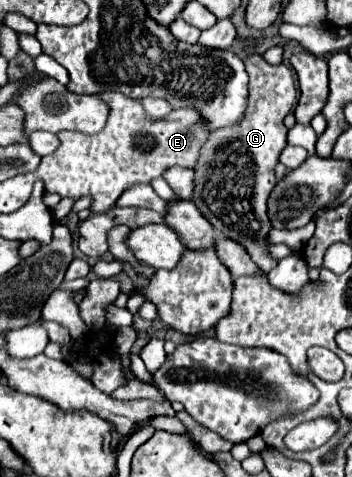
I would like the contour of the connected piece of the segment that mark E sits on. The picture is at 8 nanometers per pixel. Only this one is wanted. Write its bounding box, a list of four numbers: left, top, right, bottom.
[36,90,210,214]

